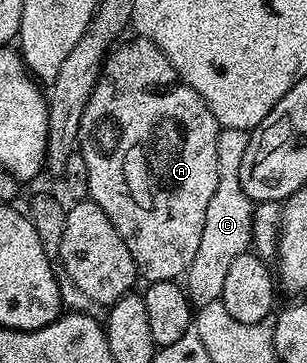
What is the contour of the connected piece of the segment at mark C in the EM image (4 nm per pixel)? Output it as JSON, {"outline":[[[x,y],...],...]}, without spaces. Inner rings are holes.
{"outline":[[[220,129],[217,140],[217,187],[209,198],[205,212],[205,227],[201,232],[200,245],[196,257],[185,273],[185,287],[192,305],[203,307],[216,303],[223,295],[226,271],[233,259],[250,249],[252,238],[252,214],[254,201],[241,186],[241,164],[244,162],[245,148],[248,146],[250,133]]]}

